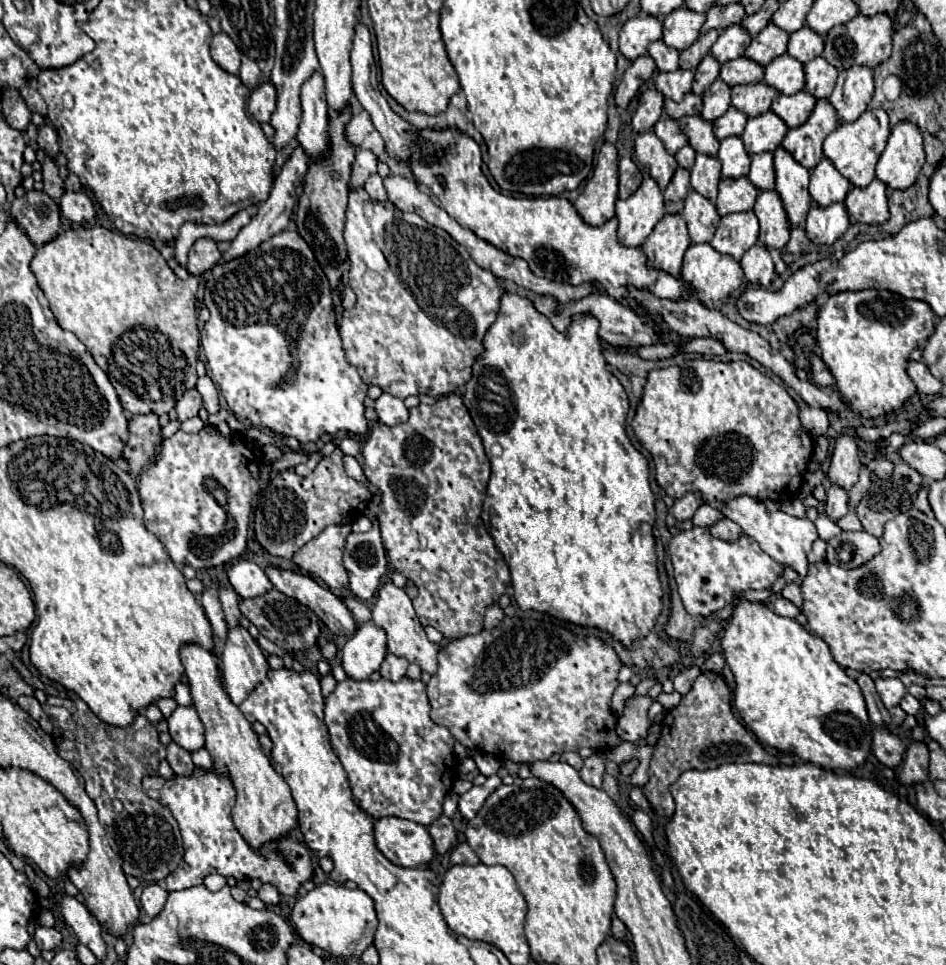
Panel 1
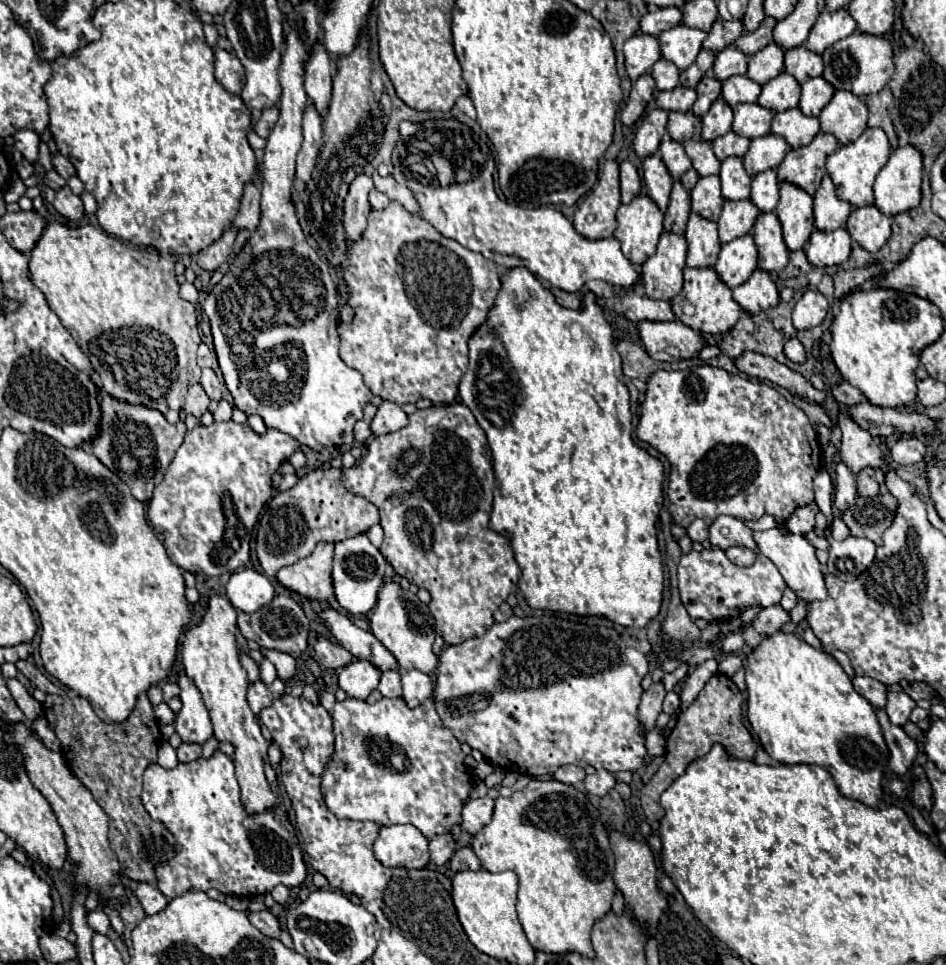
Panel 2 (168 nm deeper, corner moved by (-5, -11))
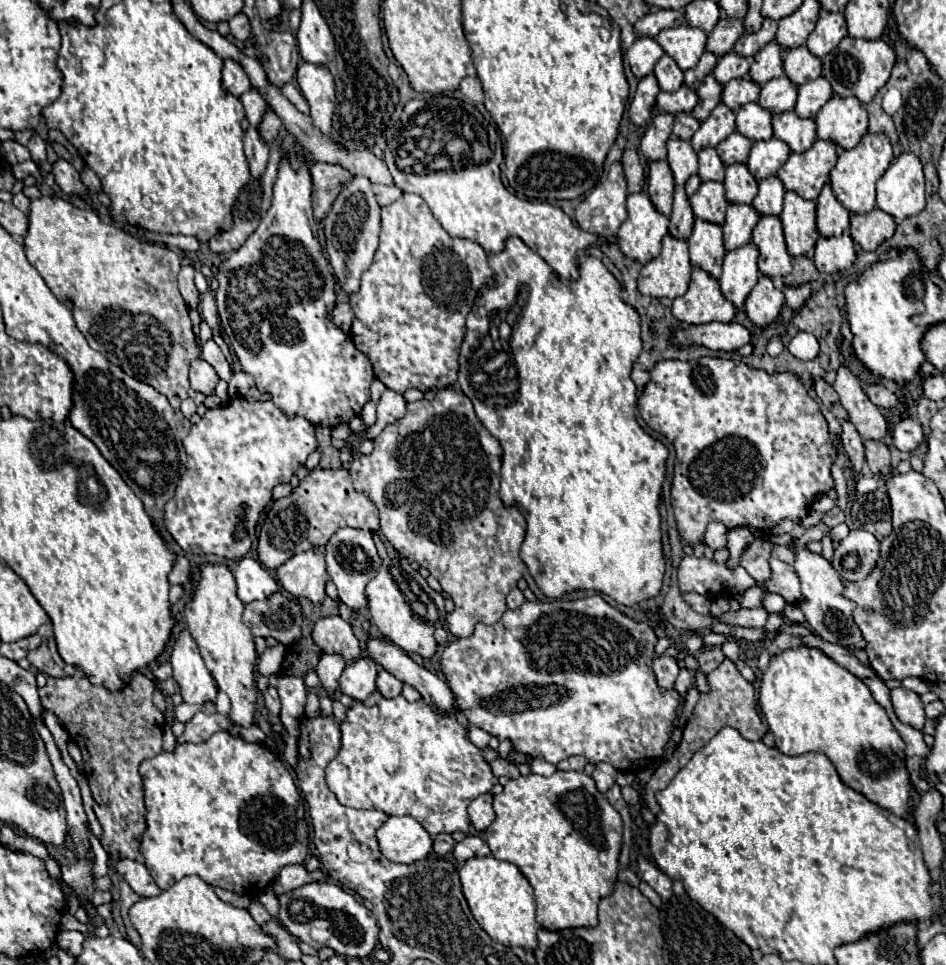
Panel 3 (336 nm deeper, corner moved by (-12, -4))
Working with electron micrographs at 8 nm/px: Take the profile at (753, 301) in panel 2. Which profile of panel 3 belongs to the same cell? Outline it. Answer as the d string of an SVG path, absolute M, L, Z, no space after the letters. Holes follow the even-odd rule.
M759 276L759 282L749 292L745 300L745 312L749 320L757 326L769 326L781 312L785 304L785 296L777 290L769 276Z

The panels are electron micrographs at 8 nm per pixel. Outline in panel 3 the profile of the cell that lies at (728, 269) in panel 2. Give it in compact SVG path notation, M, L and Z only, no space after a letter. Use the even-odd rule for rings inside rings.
M749 242L741 248L729 250L723 260L723 276L719 280L721 292L739 310L743 310L745 296L753 290L753 286L759 280L757 258L759 258L759 250L753 242Z

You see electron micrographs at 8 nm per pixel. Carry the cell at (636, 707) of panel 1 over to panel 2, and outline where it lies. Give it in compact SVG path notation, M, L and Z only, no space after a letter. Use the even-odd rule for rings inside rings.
M662 681L652 683L652 685L644 691L642 703L640 703L640 713L638 713L638 719L642 721L644 731L650 731L650 729L654 727L656 717L658 717L658 713L662 711L664 695L666 695L666 689L664 689L664 683L662 683Z

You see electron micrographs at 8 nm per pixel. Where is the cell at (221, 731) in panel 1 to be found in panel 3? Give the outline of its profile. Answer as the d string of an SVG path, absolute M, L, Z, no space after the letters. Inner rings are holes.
M213 564L201 566L195 594L191 602L185 606L185 622L199 646L207 670L215 678L217 688L223 690L231 700L231 710L229 710L231 722L243 728L251 728L259 714L259 704L257 704L259 692L255 686L257 652L255 652L253 636L241 620L243 608L245 608L243 602L237 598L235 578L227 570L227 566L213 566Z

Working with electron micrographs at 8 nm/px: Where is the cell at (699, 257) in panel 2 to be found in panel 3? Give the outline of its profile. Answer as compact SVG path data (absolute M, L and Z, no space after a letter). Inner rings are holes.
M697 218L693 226L693 234L687 240L691 264L707 270L713 278L721 276L721 264L725 258L723 244L723 228L719 224Z

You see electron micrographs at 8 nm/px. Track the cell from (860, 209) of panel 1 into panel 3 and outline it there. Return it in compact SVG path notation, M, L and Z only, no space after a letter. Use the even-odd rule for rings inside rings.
M873 208L867 214L851 216L851 236L863 250L875 250L895 232L895 220L887 212Z

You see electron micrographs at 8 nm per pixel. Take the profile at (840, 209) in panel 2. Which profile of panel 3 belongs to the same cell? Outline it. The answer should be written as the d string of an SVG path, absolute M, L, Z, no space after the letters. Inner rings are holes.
M825 184L817 198L817 230L821 236L839 236L849 228L851 212L843 208L831 186Z

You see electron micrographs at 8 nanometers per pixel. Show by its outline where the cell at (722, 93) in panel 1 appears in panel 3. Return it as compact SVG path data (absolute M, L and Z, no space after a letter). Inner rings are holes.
M719 102L717 108L709 114L709 118L701 122L701 128L693 134L693 150L699 152L705 146L717 146L731 132L735 132L735 112L727 108L723 102Z

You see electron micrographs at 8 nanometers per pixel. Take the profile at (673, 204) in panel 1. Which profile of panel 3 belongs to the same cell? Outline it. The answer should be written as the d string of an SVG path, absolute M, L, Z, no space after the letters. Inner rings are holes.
M675 186L673 212L671 212L669 220L671 220L671 224L669 224L669 234L671 236L683 238L683 240L687 240L691 236L693 222L695 222L695 214L691 210L689 196L685 194L685 188L683 186Z

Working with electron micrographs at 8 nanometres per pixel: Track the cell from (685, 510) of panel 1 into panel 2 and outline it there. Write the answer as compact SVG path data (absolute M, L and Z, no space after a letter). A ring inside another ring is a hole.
M696 519L688 529L686 529L686 533L688 533L688 537L692 539L692 541L696 541L696 543L702 543L702 541L706 541L708 539L708 525L704 523L704 521L700 521L700 519Z

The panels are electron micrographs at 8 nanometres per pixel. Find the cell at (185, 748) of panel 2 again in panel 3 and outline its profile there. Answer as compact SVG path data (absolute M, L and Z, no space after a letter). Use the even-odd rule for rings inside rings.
M197 712L187 724L185 724L185 732L177 737L177 743L193 742L193 744L201 744L205 740L209 740L215 732L219 730L231 730L231 720L213 712L213 714L205 714L205 712Z

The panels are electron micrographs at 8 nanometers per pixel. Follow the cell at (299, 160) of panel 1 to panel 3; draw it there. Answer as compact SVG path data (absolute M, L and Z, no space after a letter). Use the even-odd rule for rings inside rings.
M301 64L297 70L297 84L309 104L313 126L323 134L331 134L331 118L335 110L335 86L327 68L315 64Z

